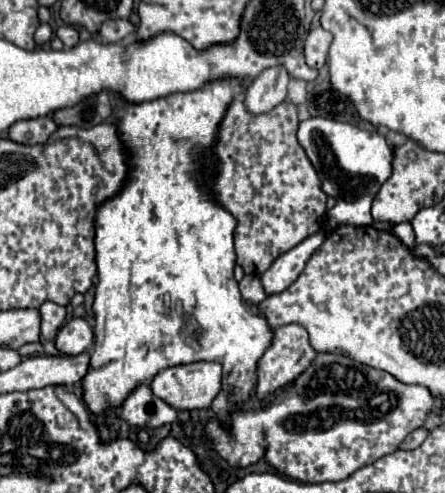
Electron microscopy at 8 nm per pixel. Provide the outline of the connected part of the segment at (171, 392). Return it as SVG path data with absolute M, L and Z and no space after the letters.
M191 362L183 366L171 366L161 370L153 382L151 390L155 396L165 400L175 410L207 410L211 408L211 402L223 388L223 376L221 376L221 364L219 362Z

